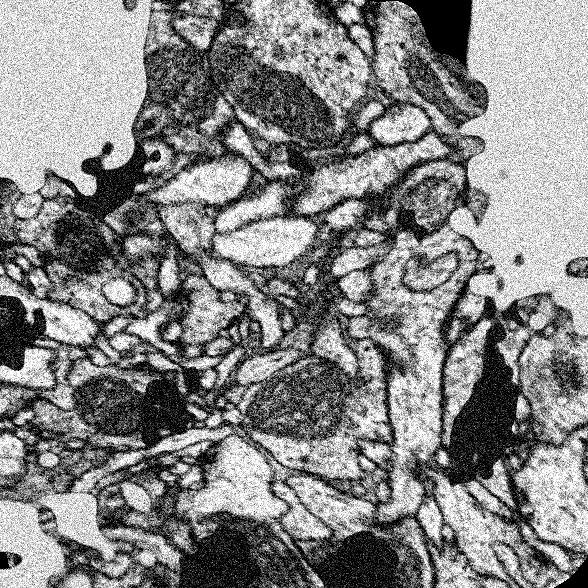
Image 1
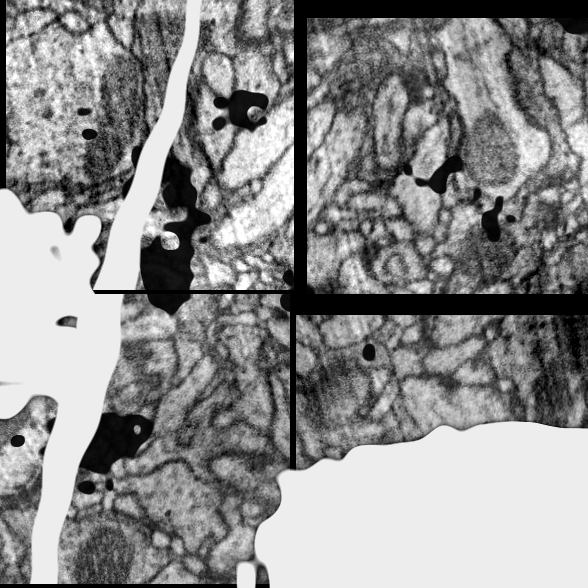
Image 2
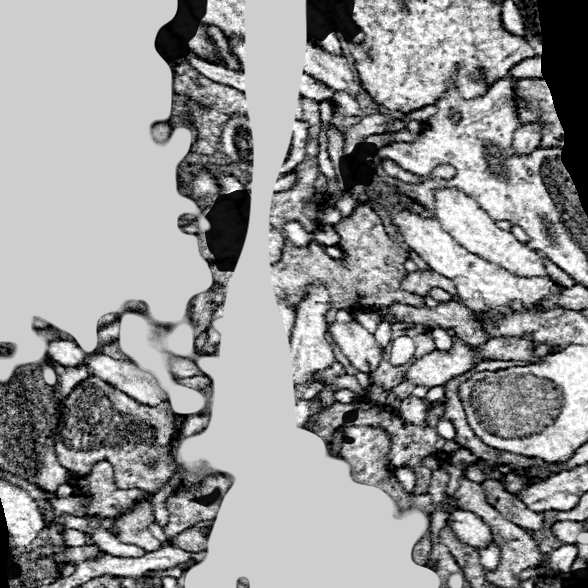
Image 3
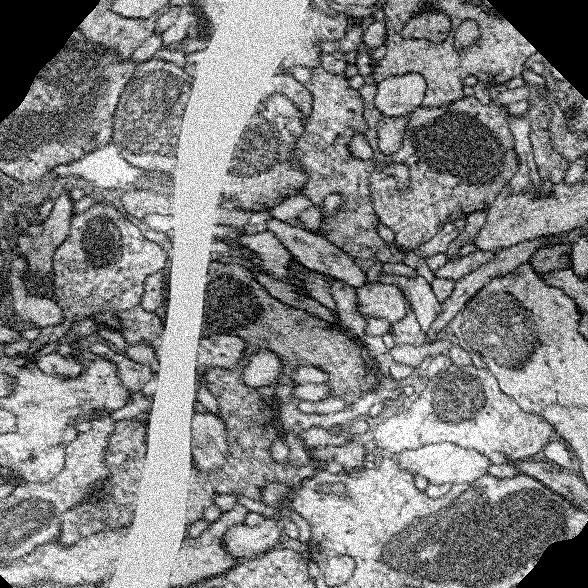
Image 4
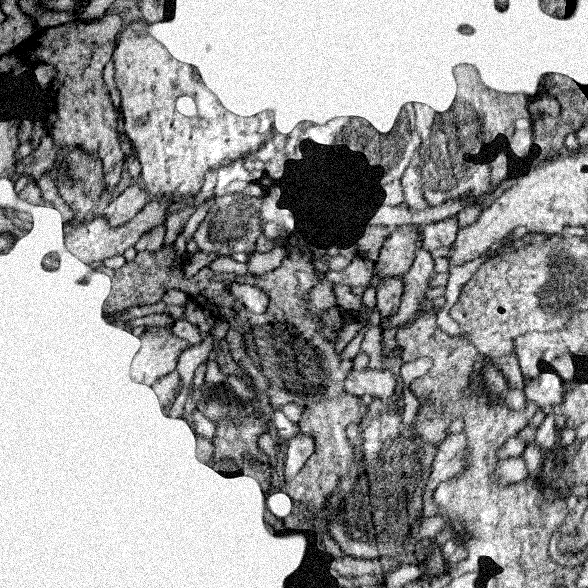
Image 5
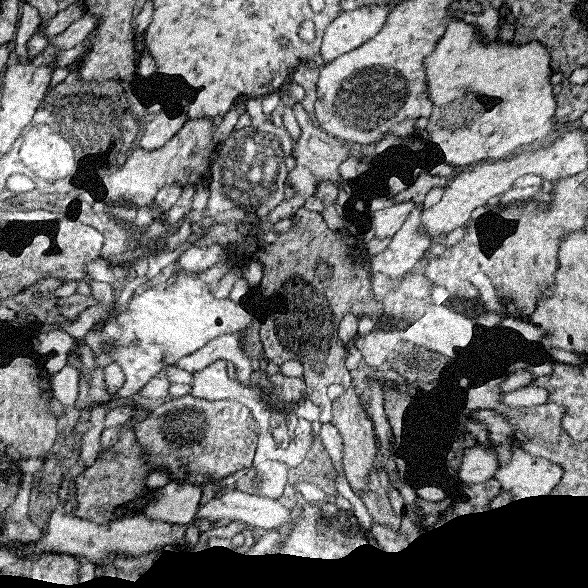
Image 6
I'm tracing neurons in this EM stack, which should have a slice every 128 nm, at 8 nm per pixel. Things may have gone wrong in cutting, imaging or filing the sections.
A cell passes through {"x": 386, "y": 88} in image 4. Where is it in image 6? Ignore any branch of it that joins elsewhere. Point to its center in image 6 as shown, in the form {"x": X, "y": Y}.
{"x": 439, "y": 329}

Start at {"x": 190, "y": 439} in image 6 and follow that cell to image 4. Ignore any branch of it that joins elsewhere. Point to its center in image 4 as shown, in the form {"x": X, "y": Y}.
{"x": 39, "y": 250}

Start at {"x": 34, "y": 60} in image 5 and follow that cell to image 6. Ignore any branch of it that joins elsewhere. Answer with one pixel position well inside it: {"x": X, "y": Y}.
{"x": 109, "y": 57}

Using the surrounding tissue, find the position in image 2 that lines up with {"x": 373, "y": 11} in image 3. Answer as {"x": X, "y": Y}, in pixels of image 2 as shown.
{"x": 30, "y": 141}

